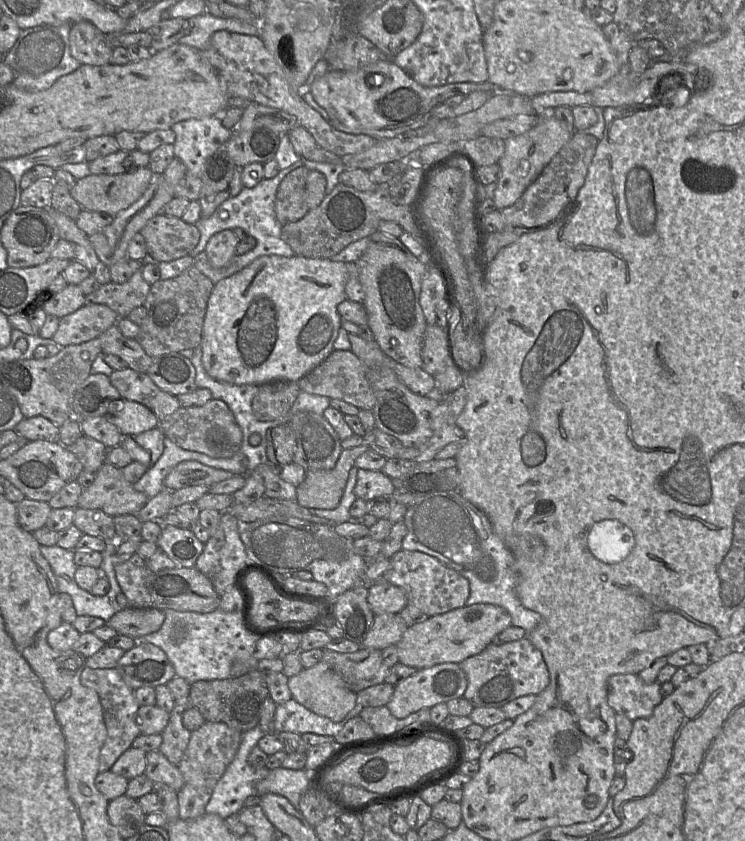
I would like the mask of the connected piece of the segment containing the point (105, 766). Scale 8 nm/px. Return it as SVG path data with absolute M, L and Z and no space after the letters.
M86 666L81 674L81 684L99 695L107 729L107 737L100 751L99 773L110 771L117 759L132 747L133 741L141 734L136 723L140 705L134 696L134 690L127 686L116 668L92 669Z

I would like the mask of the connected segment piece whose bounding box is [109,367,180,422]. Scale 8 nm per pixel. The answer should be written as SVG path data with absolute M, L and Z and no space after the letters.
M127 367L114 370L109 378L122 399L145 405L160 422L180 407L178 398L157 387L146 373Z

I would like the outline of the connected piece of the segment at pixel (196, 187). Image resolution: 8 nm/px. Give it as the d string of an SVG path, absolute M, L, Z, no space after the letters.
M174 157L162 174L175 197L199 200L202 181L194 176L178 158Z

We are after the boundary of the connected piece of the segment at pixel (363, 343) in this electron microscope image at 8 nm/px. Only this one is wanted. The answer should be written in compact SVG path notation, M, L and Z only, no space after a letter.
M348 334L351 351L365 364L366 377L375 395L372 412L375 426L379 430L396 437L404 447L418 448L432 436L431 418L438 401L428 395L412 392L396 375L394 370L383 365L387 356L373 339L364 340L355 334Z

